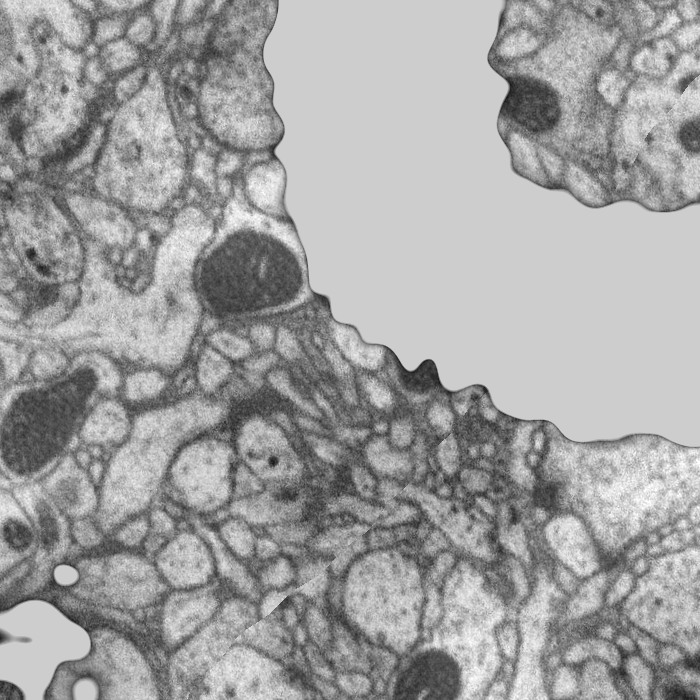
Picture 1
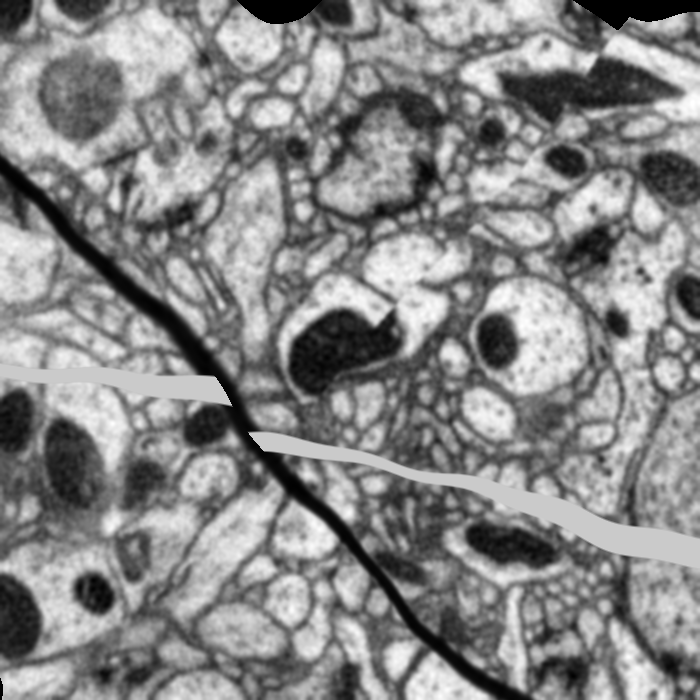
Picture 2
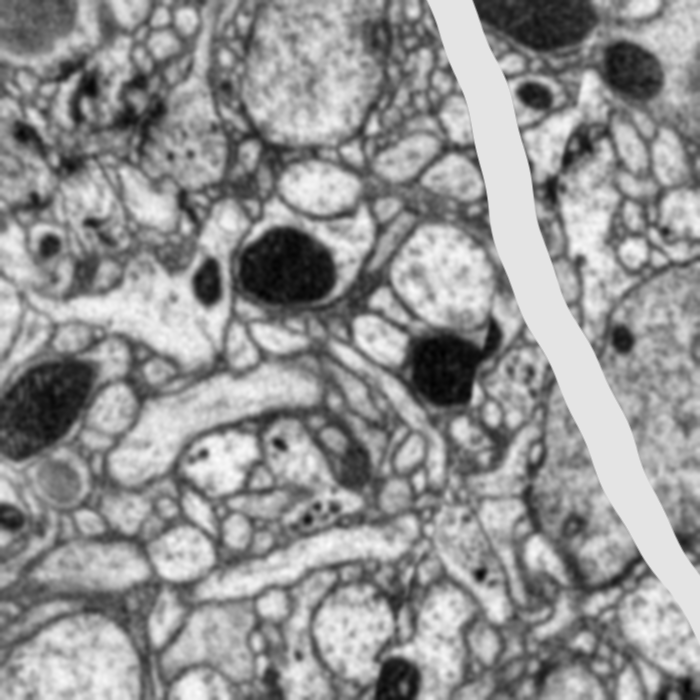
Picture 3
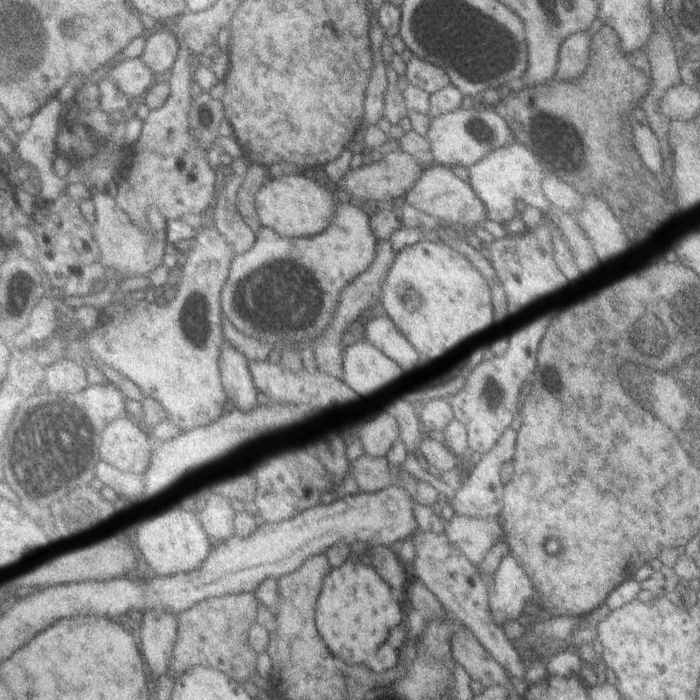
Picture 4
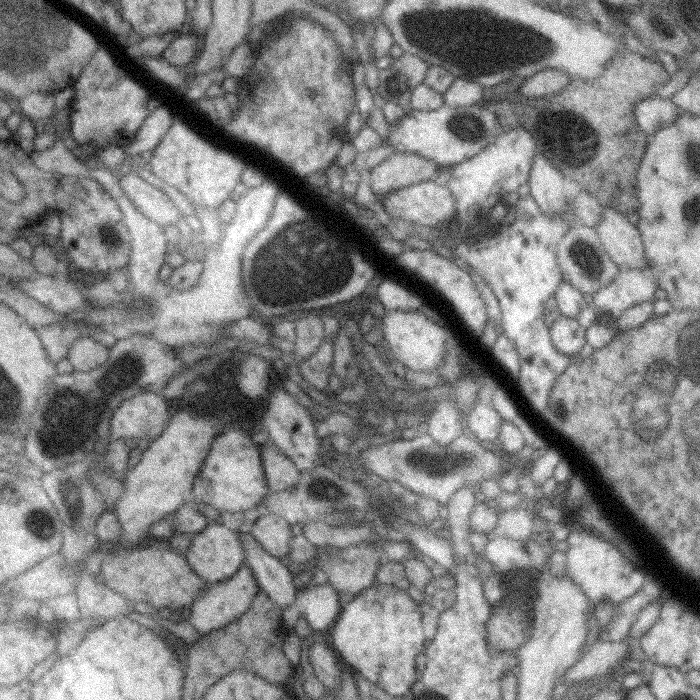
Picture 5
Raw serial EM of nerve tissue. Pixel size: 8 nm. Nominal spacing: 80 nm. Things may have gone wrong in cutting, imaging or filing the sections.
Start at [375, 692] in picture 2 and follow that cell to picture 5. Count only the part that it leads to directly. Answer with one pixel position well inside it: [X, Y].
[275, 579]

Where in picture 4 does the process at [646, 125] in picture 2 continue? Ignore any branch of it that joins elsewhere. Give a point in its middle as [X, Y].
[575, 54]

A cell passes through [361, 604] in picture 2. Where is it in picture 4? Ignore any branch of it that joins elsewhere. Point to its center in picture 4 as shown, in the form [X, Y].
[219, 519]

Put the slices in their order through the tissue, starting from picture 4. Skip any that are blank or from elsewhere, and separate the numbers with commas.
4, 3, 1, 5, 2

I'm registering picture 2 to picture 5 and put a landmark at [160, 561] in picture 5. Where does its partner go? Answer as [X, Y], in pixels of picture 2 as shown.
[231, 608]

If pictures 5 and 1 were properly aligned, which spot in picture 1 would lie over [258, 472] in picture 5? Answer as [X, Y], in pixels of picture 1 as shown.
[224, 476]

